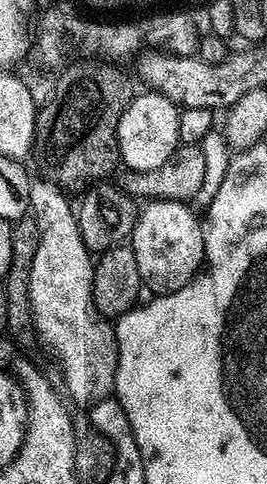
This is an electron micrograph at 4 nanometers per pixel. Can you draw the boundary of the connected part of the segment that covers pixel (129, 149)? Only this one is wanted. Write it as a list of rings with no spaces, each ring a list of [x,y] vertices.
[[[142,91],[130,100],[118,124],[118,156],[127,170],[148,172],[163,166],[177,151],[180,109],[162,93]]]

